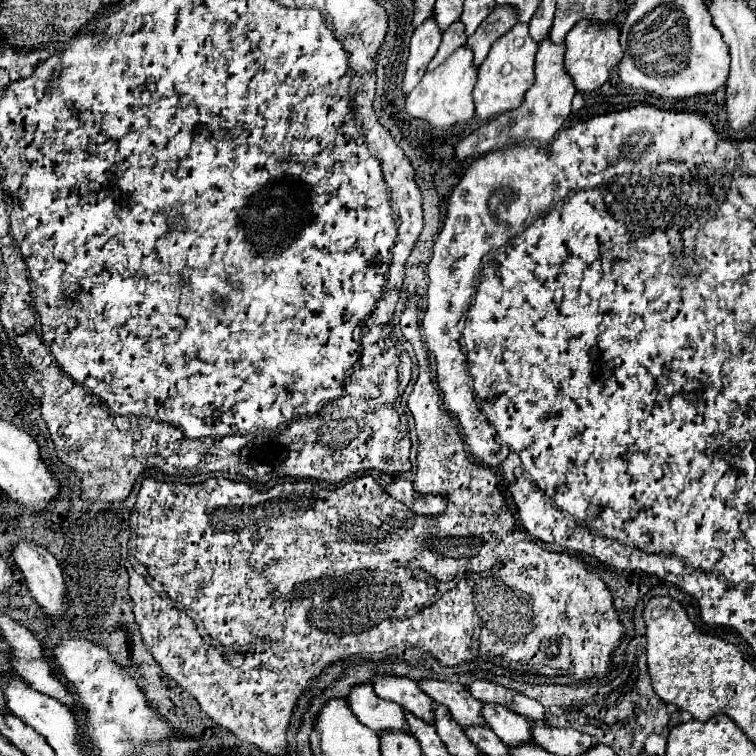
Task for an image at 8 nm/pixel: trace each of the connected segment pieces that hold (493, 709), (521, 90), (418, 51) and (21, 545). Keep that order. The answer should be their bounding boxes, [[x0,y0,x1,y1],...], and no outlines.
[[482,705,532,745],[474,23,538,119],[402,17,442,97],[12,539,66,617]]

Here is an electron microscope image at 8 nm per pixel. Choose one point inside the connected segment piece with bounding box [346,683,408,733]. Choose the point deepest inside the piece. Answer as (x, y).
(379, 715)

